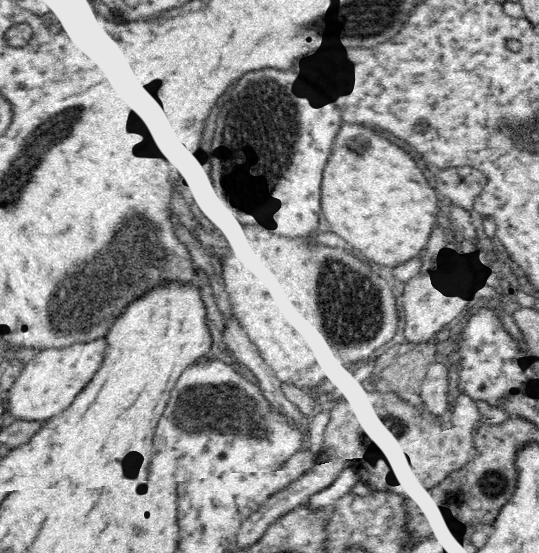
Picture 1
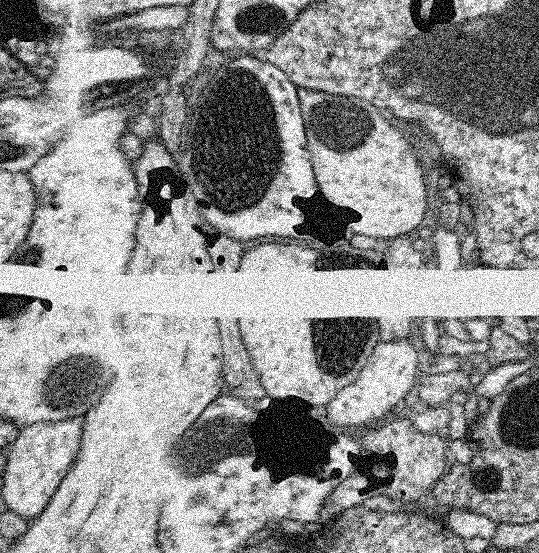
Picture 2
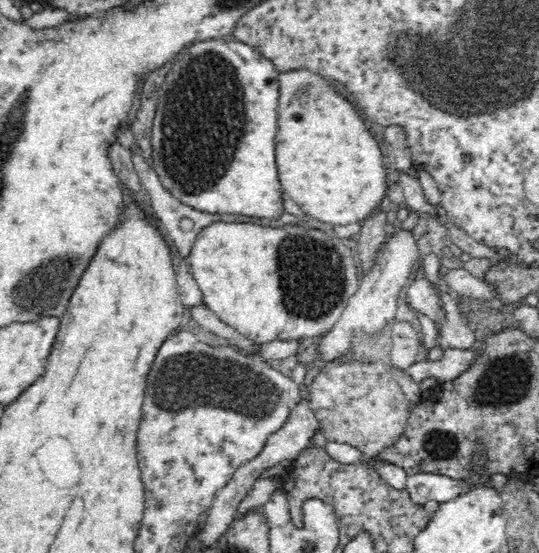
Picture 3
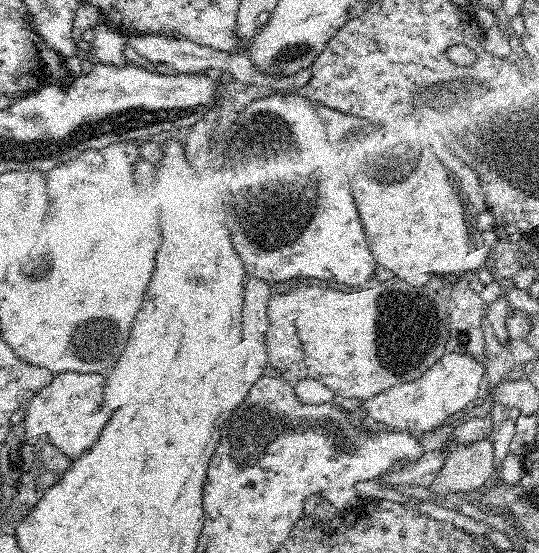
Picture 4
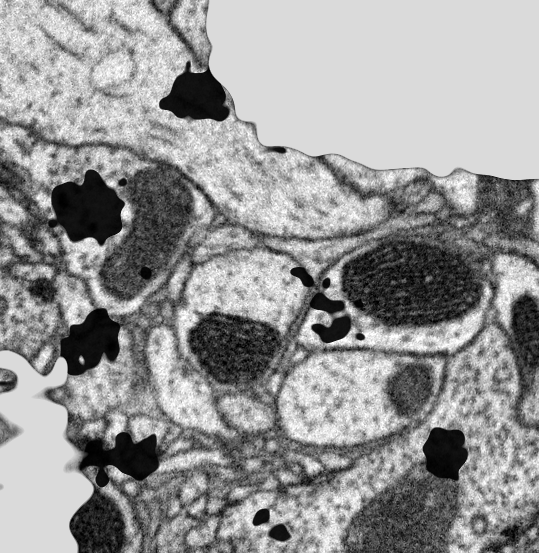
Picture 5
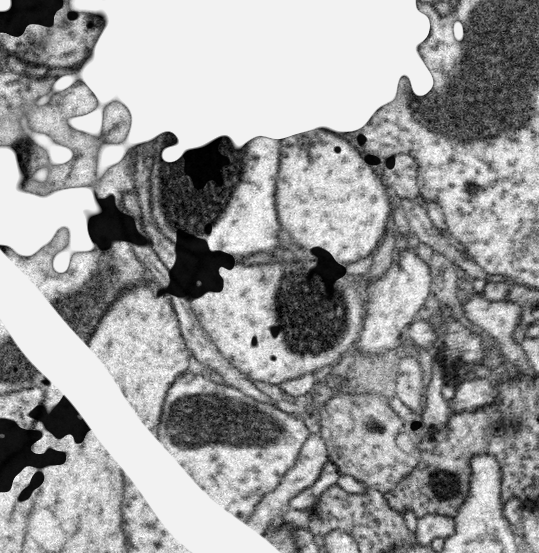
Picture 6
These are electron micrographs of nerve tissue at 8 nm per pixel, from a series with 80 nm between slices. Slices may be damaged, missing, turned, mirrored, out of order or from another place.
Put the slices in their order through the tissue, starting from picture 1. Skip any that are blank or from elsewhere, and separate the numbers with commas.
1, 6, 3, 5, 2, 4

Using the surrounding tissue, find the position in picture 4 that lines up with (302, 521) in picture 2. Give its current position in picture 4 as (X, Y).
(336, 506)

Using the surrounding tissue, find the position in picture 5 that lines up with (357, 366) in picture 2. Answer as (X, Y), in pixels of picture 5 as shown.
(192, 358)

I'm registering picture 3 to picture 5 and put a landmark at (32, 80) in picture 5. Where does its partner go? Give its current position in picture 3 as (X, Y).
(81, 542)

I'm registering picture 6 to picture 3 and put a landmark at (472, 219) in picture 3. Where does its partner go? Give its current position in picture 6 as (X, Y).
(480, 249)

